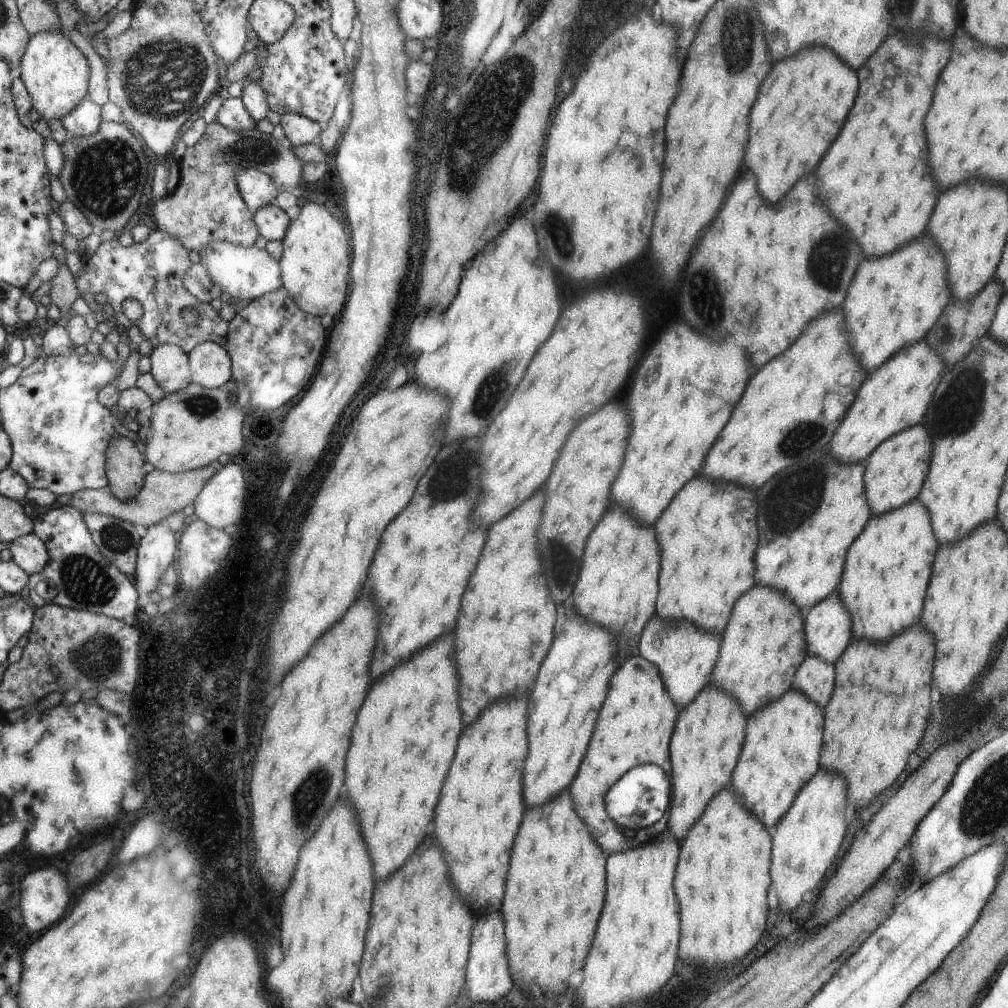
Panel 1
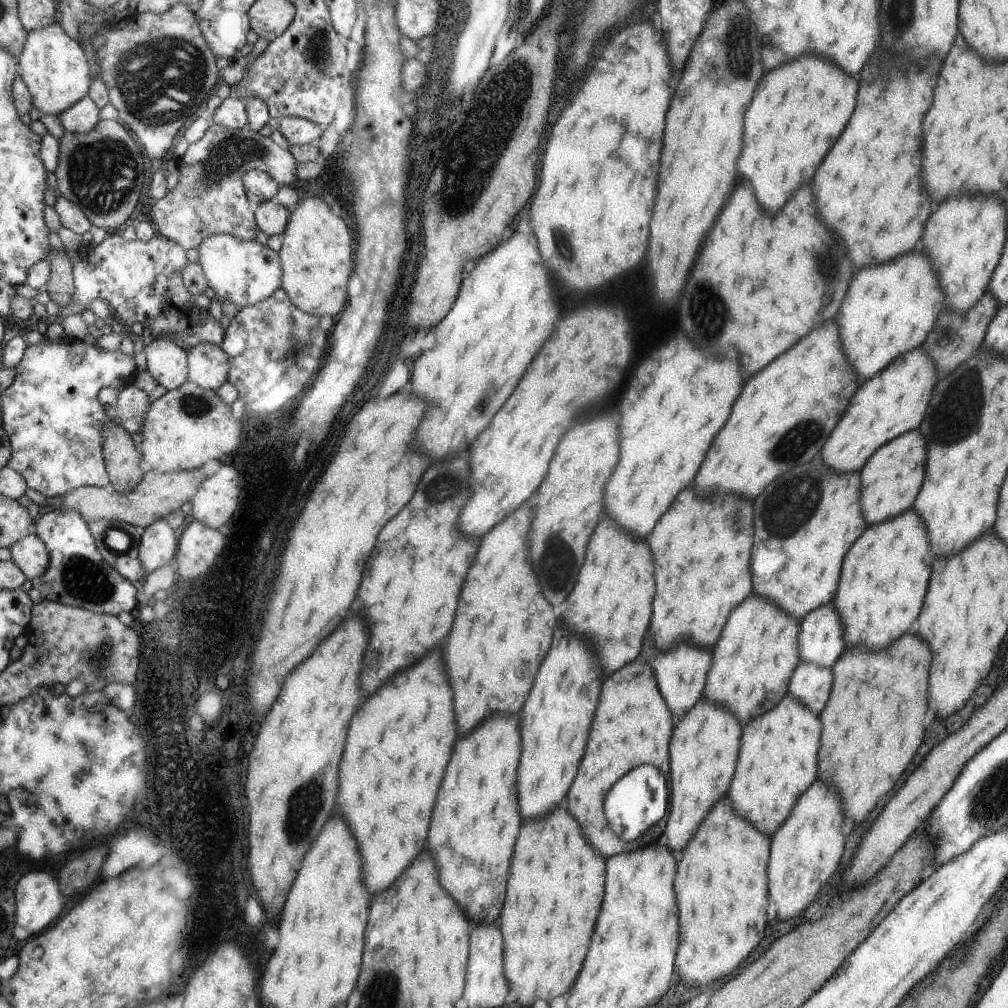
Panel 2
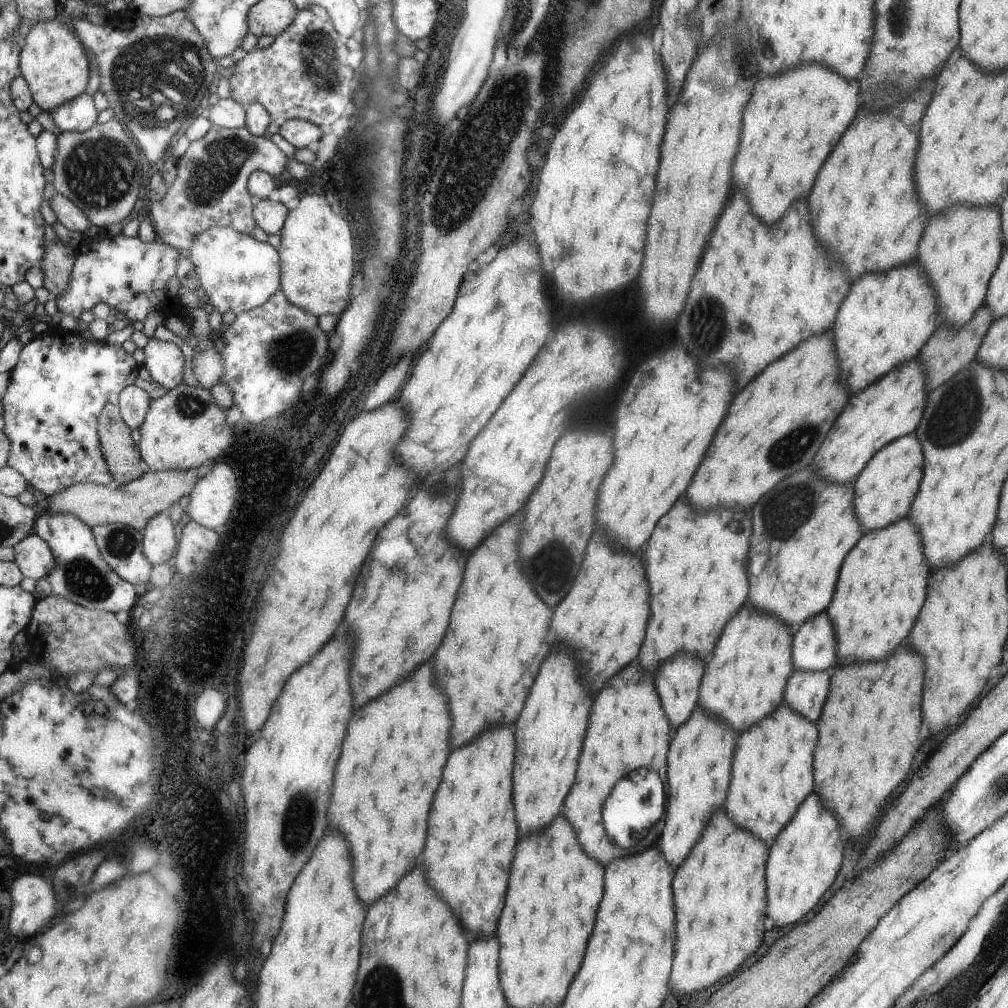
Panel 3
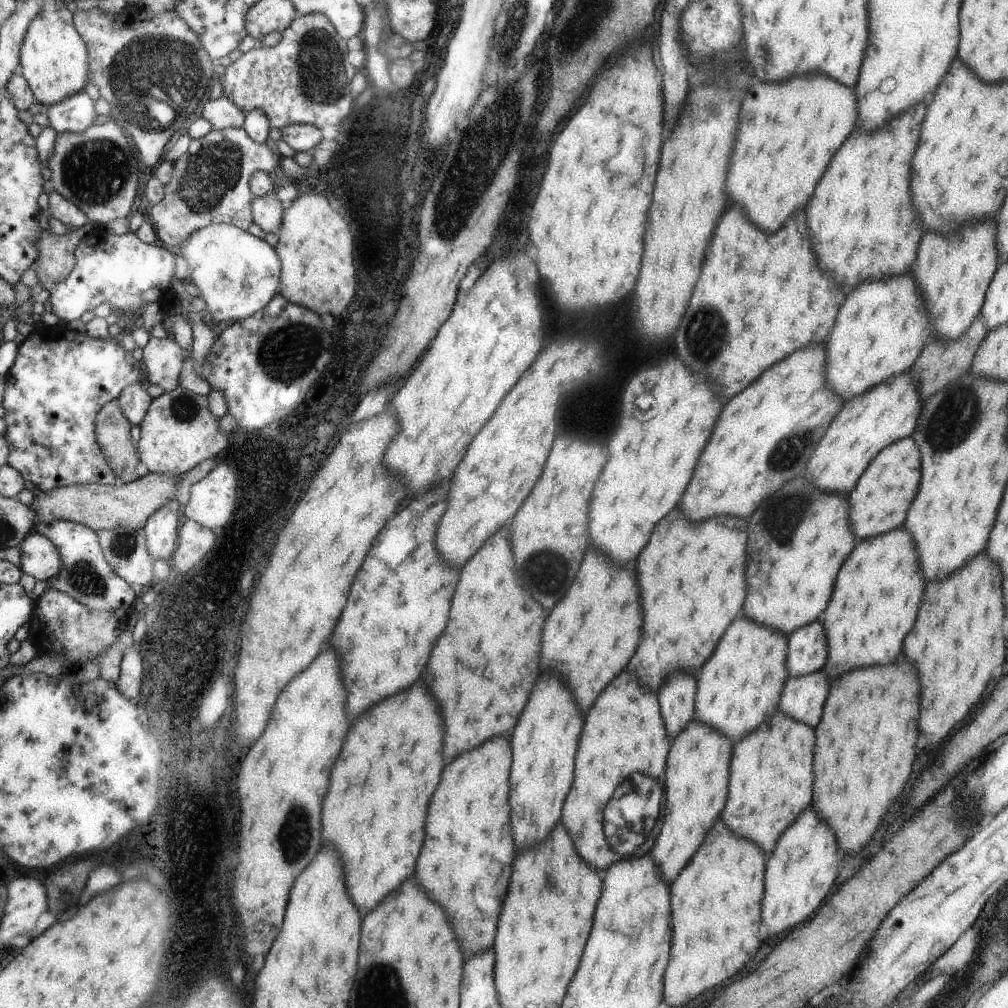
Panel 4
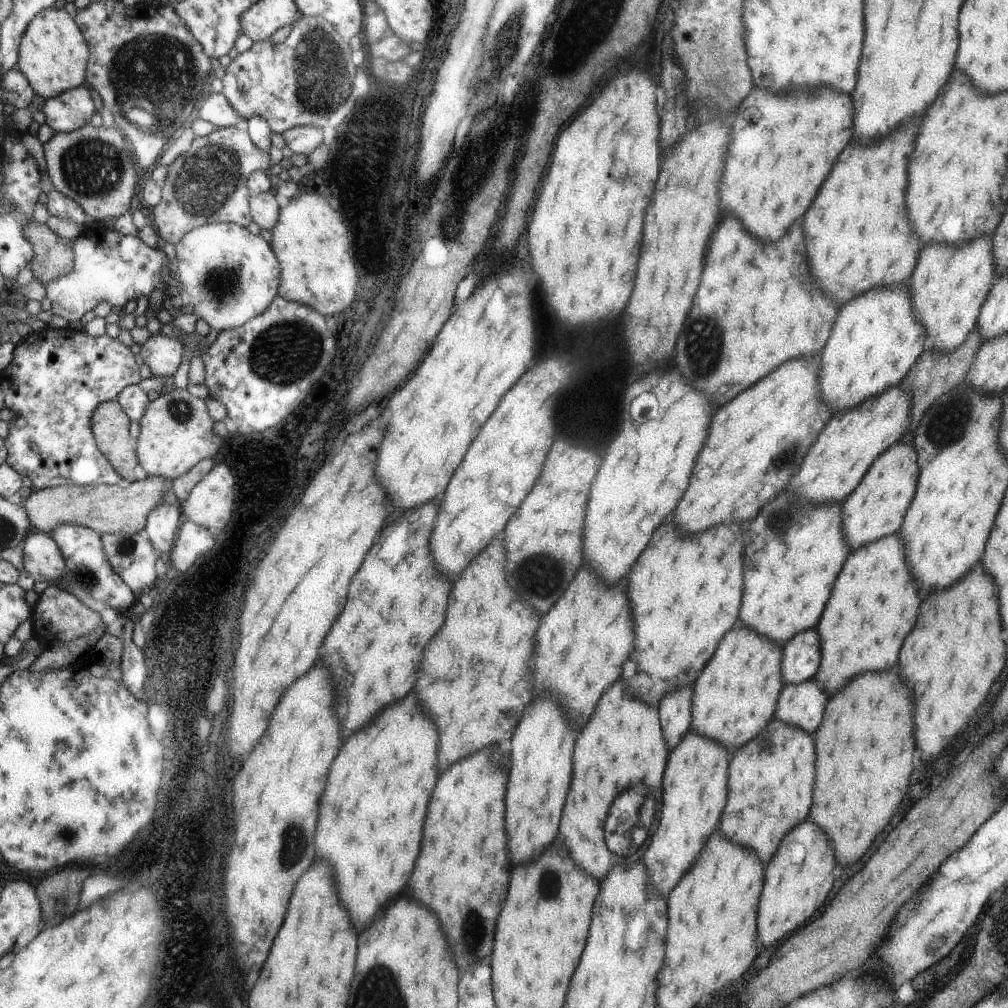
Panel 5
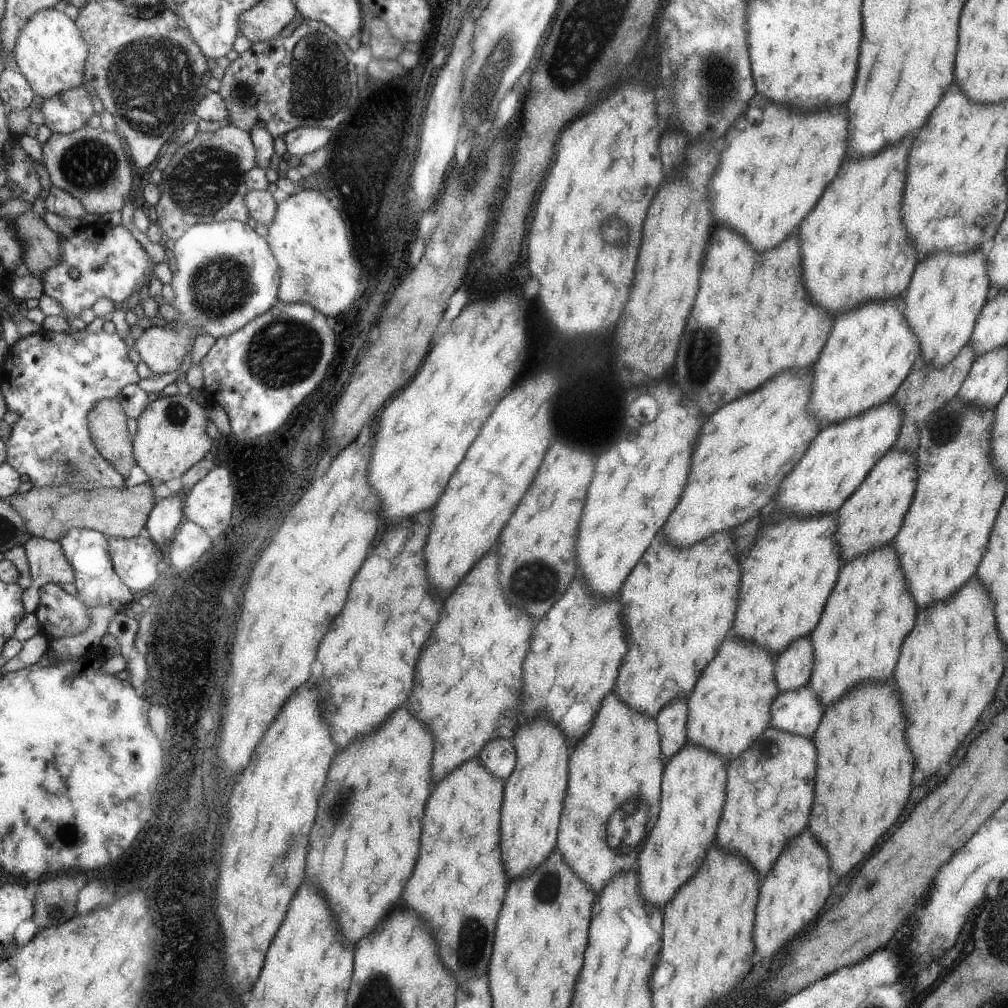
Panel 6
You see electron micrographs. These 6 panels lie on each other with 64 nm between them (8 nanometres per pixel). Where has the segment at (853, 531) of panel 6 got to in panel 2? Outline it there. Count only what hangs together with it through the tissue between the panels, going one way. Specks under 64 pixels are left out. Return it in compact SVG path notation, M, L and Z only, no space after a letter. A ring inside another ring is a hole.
M908 430L882 444L859 469L861 498L860 506L865 510L867 524L883 522L891 516L900 515L912 506L921 490L925 468L926 444L923 435L917 430Z

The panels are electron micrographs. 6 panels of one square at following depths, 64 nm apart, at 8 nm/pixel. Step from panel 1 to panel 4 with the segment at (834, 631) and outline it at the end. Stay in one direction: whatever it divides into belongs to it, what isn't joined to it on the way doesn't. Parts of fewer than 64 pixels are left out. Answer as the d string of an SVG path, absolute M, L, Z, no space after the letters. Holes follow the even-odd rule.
M820 619L805 624L803 628L797 628L787 637L787 679L821 670L825 658L827 658L827 646L825 646L825 632Z

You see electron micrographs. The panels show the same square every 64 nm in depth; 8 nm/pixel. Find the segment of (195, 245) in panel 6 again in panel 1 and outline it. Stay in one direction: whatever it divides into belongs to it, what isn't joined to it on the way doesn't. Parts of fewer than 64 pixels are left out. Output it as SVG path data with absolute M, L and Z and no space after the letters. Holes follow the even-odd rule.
M211 240L200 251L200 262L207 270L211 284L217 286L221 294L228 294L231 302L242 306L282 286L282 270L277 260L257 246L237 246L225 240ZM157 344L152 346L148 358L151 364L148 373L165 393L179 391L190 384L187 356L179 346Z

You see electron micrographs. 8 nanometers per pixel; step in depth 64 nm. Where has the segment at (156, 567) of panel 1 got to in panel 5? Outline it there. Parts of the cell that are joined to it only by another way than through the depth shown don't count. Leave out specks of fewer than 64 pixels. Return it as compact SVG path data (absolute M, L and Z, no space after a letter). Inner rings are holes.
M161 502L147 516L142 534L151 542L159 556L171 551L181 521L181 506L167 502Z

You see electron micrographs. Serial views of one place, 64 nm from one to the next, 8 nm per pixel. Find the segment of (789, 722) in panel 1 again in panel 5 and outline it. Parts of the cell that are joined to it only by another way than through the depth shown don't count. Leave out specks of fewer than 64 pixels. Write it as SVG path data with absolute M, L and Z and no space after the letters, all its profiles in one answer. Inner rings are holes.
M773 718L759 736L751 738L751 742L739 746L730 755L731 784L727 780L727 808L723 808L723 818L718 820L719 830L727 832L737 844L755 848L763 864L767 864L778 851L783 834L807 816L813 790L813 762L815 750L811 736Z

